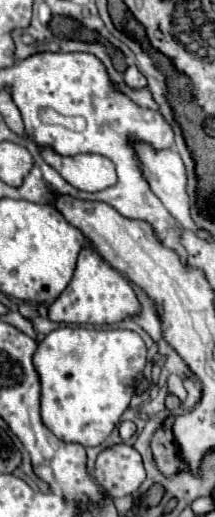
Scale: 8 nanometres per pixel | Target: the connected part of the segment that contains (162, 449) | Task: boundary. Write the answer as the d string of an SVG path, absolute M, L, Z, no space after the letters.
M173 418L165 420L163 426L153 432L149 444L153 460L157 464L157 470L167 478L171 478L171 476L175 476L187 468L185 460L181 458L179 446L173 438L171 426L173 426Z

